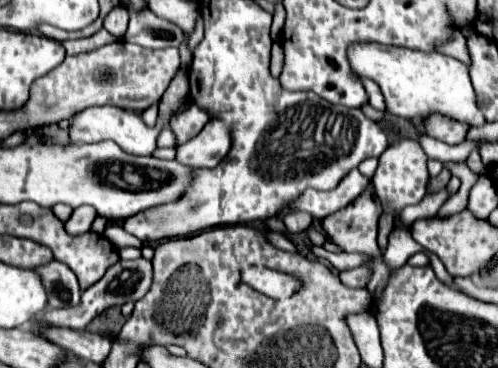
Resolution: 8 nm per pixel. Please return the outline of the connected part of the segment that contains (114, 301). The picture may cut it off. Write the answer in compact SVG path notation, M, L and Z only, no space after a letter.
M138 258L138 260L120 260L118 264L110 266L108 272L104 274L102 280L98 280L94 286L82 292L82 300L78 306L72 308L62 308L62 310L50 310L40 322L32 324L32 330L38 334L40 324L50 324L50 326L66 326L66 328L86 328L98 314L112 306L122 306L126 302L136 302L140 300L152 286L152 262Z

